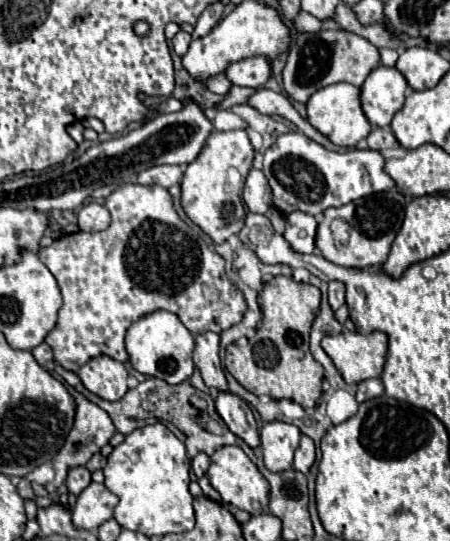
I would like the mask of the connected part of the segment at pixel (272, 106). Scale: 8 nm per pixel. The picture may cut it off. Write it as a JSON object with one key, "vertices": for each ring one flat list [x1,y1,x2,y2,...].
{"vertices":[[257,88,257,90,251,94,251,98,247,100,247,104,253,106,253,108,257,108,261,114,279,114,279,116,287,118,289,122,293,122,293,124,299,128,299,132,303,132,303,134,309,136,311,140,315,140,315,142,319,142,319,144,323,144,323,146,327,146,327,148,331,148,331,150,335,148,329,138,325,138,325,136,323,136,321,132,317,132,305,118,299,116,299,112,293,108,293,104,287,100,285,94,277,94,277,92,267,90,267,88]]}

